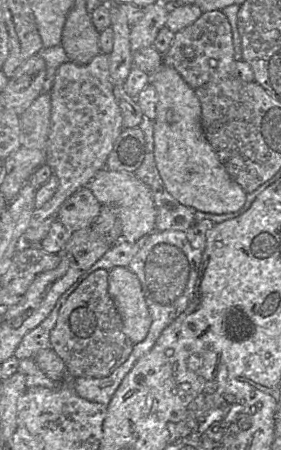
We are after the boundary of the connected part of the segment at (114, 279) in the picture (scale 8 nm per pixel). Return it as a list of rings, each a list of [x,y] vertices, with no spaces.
[[[127,267],[108,271],[108,294],[122,320],[123,332],[133,345],[142,342],[149,331],[151,316],[141,284]]]

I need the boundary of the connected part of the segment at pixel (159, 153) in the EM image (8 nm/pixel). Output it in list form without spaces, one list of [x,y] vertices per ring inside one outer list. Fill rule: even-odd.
[[[163,63],[150,75],[150,83],[158,96],[153,127],[154,157],[167,192],[182,205],[204,213],[226,214],[241,209],[247,193],[231,179],[207,141],[195,90],[174,68]]]

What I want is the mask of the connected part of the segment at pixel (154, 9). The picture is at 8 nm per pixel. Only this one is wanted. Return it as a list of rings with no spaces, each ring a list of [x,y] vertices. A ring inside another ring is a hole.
[[[157,3],[144,7],[143,17],[130,29],[132,52],[153,45],[160,29],[166,24],[170,7]]]

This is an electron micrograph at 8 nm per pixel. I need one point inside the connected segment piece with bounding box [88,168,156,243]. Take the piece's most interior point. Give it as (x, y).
(132, 202)

